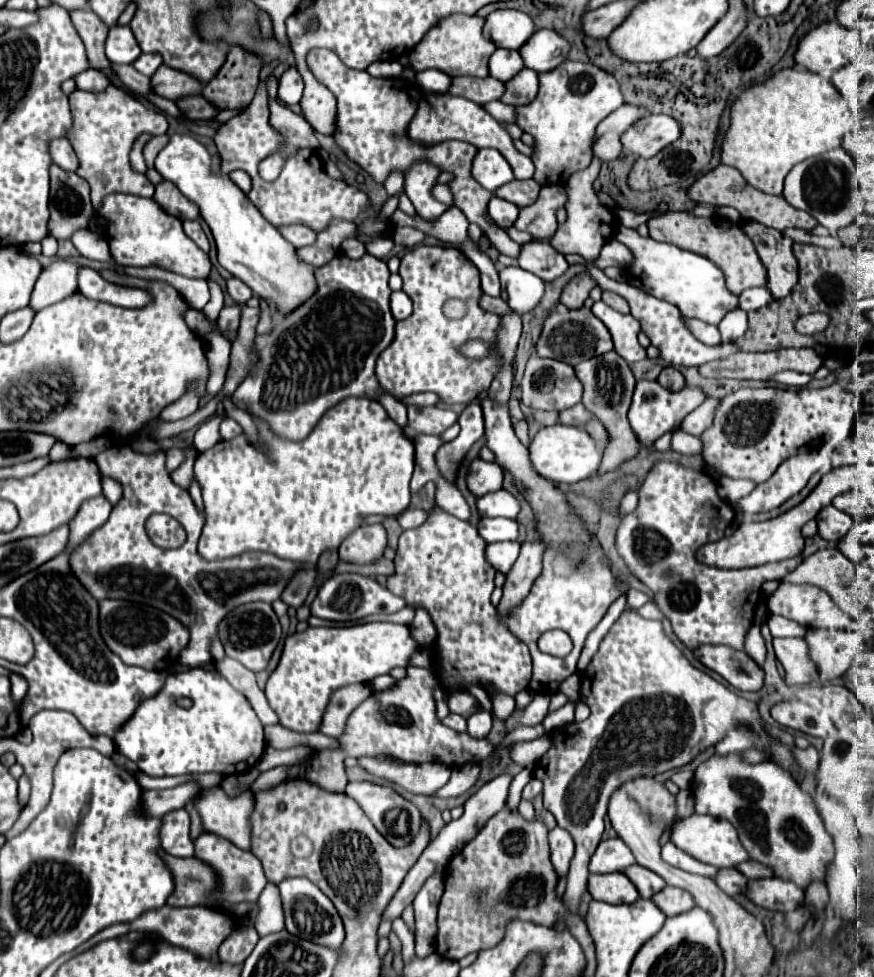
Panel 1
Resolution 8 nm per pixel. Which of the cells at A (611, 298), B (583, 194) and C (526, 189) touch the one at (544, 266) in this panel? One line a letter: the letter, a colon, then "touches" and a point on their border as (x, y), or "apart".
A: apart
B: touches (555, 249)
C: apart

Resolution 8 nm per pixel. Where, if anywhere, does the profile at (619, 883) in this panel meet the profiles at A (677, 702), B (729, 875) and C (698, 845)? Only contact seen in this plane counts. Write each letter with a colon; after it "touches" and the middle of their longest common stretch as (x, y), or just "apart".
A: touches (587, 881)
B: apart
C: apart

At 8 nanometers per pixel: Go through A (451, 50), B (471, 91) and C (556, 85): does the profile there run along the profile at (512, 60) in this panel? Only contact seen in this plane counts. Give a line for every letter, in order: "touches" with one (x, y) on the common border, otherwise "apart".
A: touches (487, 61)
B: touches (496, 78)
C: apart

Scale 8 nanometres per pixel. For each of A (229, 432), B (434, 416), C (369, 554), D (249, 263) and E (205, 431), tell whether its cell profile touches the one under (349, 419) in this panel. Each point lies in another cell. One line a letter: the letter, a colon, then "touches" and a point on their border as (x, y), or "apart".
A: touches (233, 437)
B: touches (406, 433)
C: touches (348, 534)
D: apart
E: touches (211, 447)

